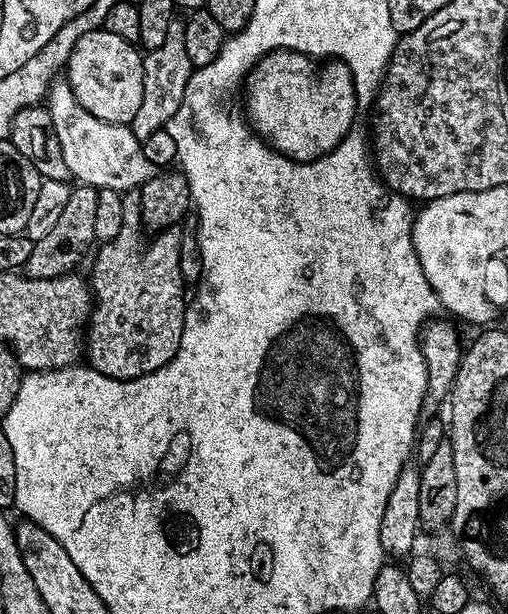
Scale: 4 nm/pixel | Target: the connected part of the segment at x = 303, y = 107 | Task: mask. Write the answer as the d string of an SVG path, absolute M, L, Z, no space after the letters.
M271 51L264 59L260 59L259 64L253 68L245 80L245 95L247 91L247 107L245 106L245 115L249 120L252 131L262 137L274 151L279 151L282 155L287 155L299 163L307 163L311 159L317 159L321 155L328 155L345 136L352 134L355 123L355 111L357 104L355 102L355 82L351 76L351 70L345 64L338 61L324 62L324 67L315 68L316 60L310 55L302 55L299 51Z

